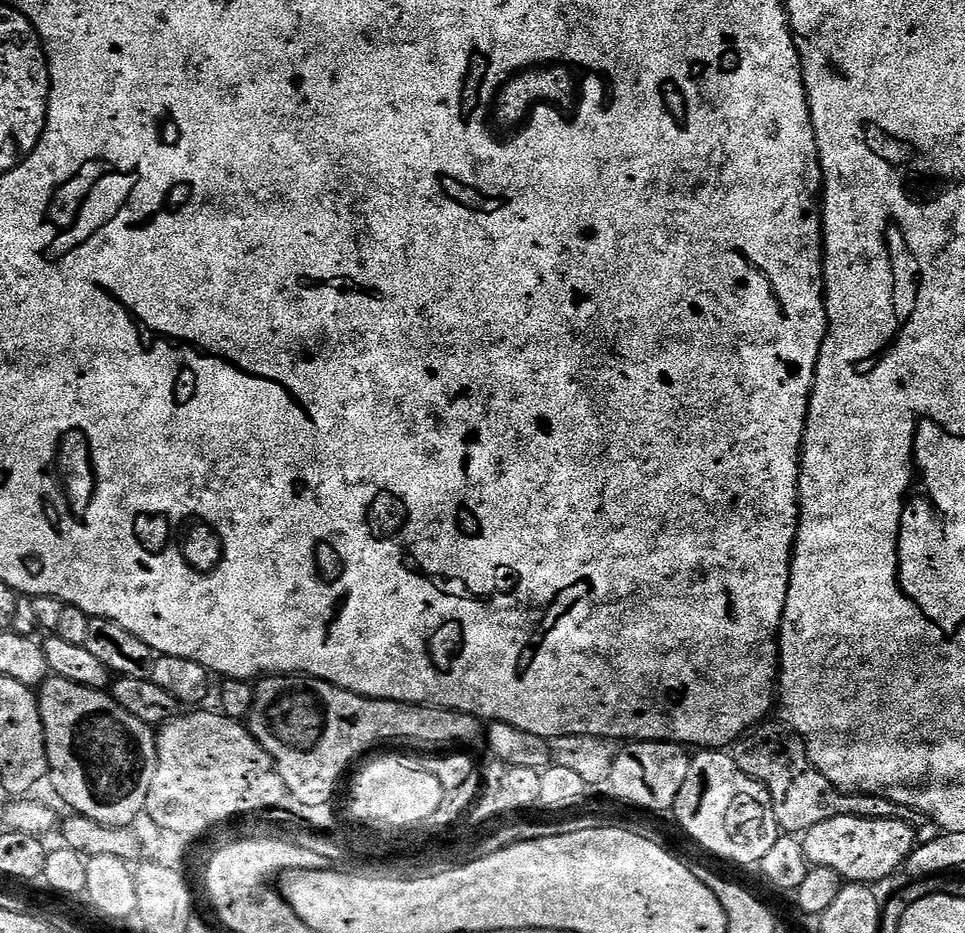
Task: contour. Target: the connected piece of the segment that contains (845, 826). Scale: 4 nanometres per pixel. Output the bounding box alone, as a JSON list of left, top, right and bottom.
[802,816,918,886]

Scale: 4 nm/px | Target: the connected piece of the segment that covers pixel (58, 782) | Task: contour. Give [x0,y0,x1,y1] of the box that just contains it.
[38,675,156,827]

